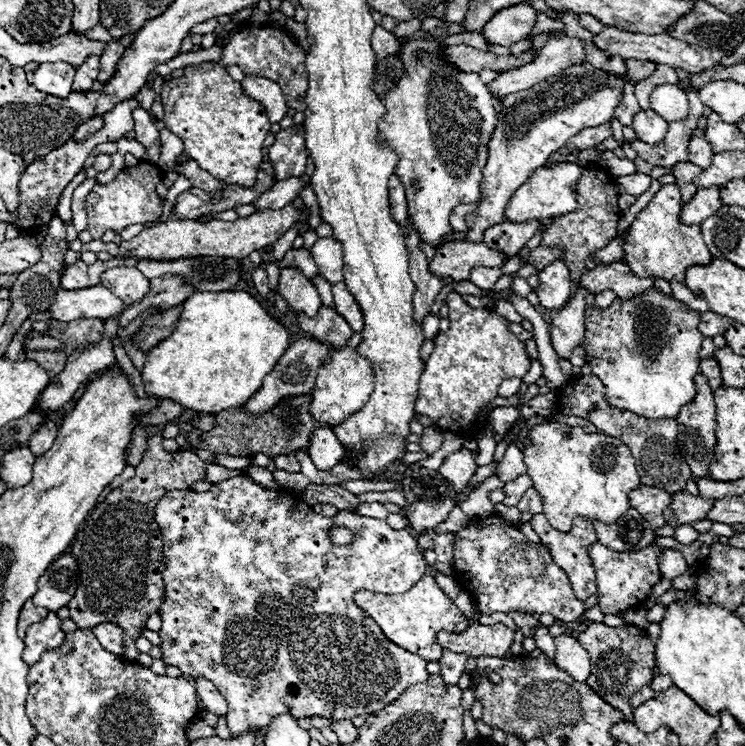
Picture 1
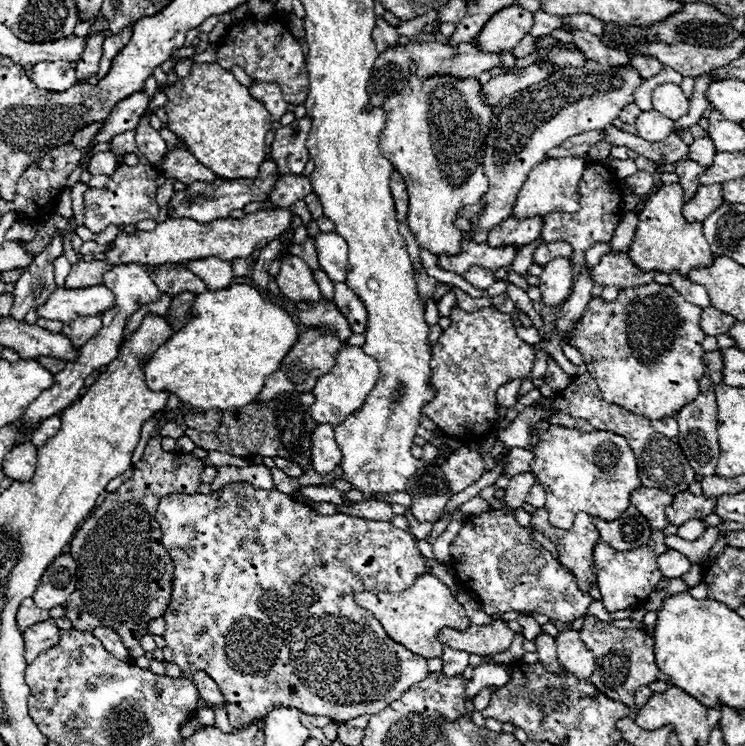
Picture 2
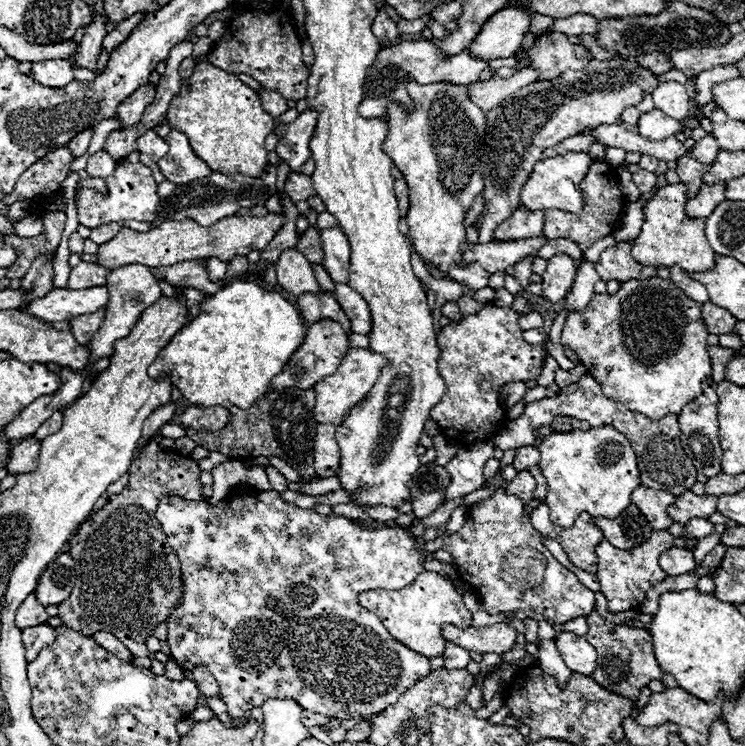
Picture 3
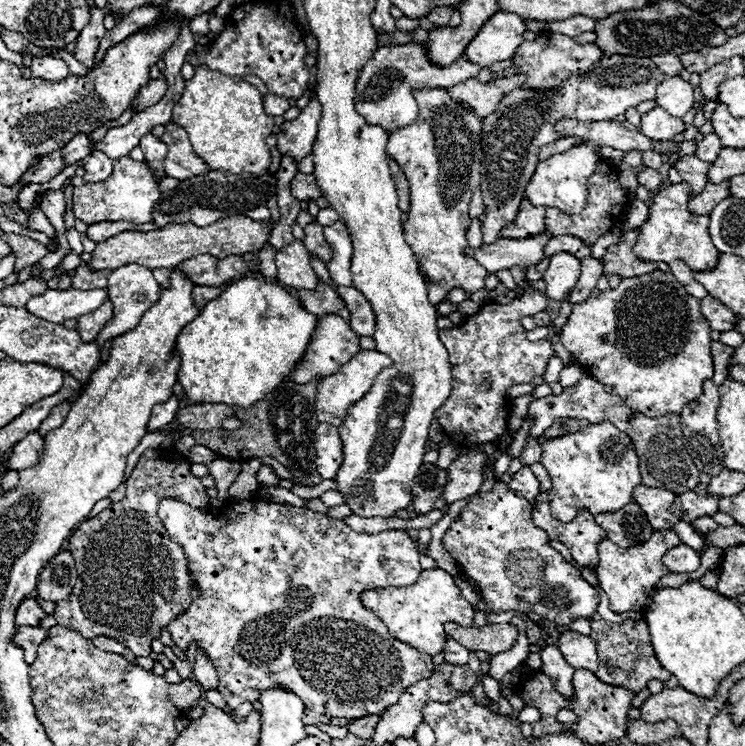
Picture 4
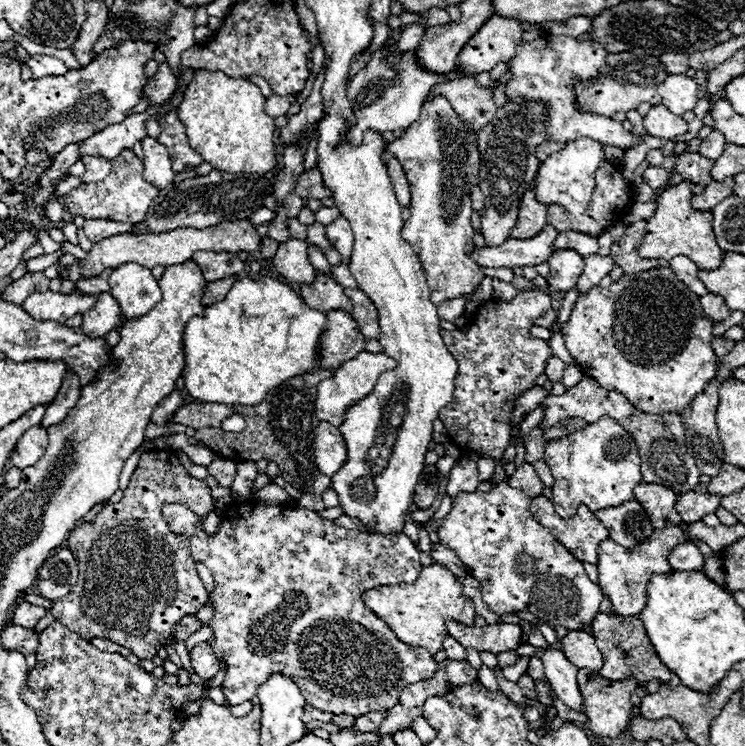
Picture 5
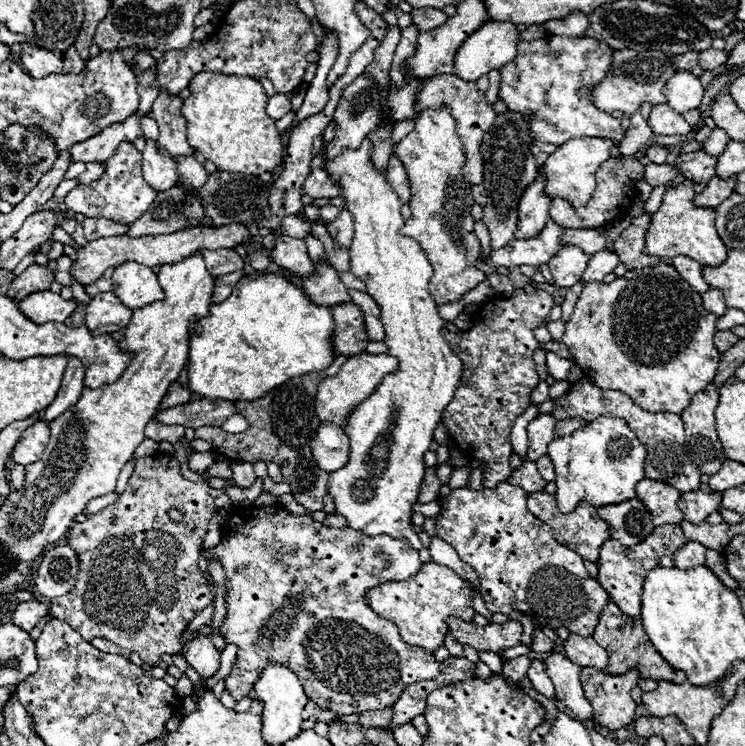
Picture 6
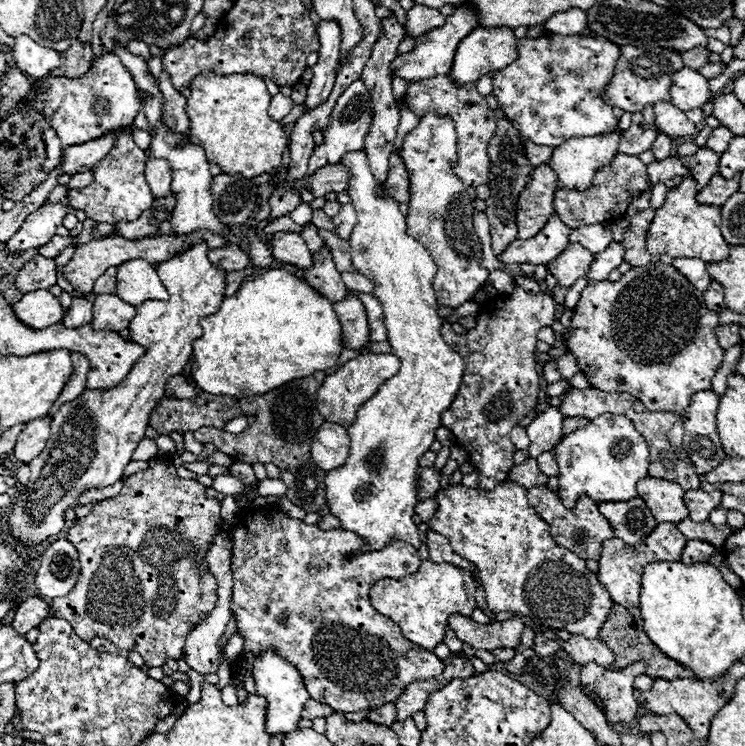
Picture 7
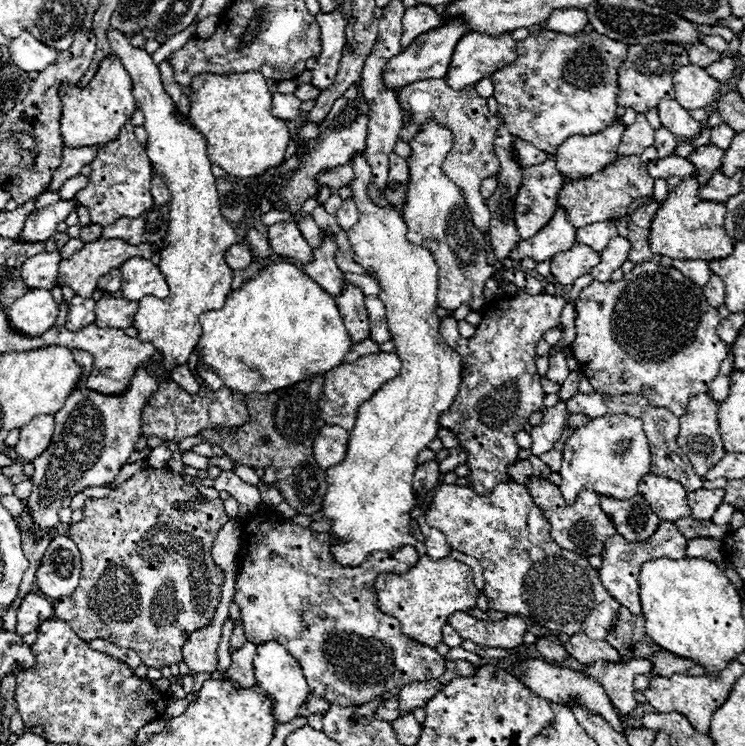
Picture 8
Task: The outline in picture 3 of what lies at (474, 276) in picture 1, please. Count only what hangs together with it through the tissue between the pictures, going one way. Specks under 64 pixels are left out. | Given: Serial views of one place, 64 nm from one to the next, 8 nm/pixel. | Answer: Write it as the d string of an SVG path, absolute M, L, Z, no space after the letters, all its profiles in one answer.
M410 82L410 84L408 84L408 94L410 94L410 98L412 98L414 104L416 104L416 112L410 114L410 116L406 116L404 110L402 110L398 104L390 104L390 108L388 108L388 138L386 138L386 144L384 144L384 148L382 148L382 150L392 158L392 162L398 166L398 170L404 174L404 180L408 182L408 190L410 190L410 210L408 210L408 216L406 216L406 222L408 222L408 238L410 238L412 246L416 248L416 252L420 254L420 258L422 258L424 262L432 262L432 266L436 266L448 280L458 282L458 284L466 284L470 290L480 290L480 288L484 288L484 286L488 284L490 274L488 274L486 270L482 270L480 264L470 262L470 264L466 264L466 268L464 268L464 266L460 266L460 262L462 262L462 244L466 244L466 226L464 226L462 220L464 220L466 210L470 208L474 196L480 194L480 192L484 190L484 180L482 180L482 176L480 176L478 164L480 164L480 160L482 160L482 156L484 156L484 144L482 144L482 140L484 140L484 130L486 130L486 116L482 114L480 108L476 108L474 102L468 100L468 96L466 96L466 86L454 86L454 84L424 84L424 86L420 86L420 84Z

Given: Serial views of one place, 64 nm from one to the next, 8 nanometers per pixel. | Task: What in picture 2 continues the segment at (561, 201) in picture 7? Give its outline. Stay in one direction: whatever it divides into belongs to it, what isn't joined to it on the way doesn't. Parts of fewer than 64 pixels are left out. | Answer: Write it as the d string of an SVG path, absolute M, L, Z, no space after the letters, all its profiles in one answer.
M590 164L584 170L584 176L578 184L580 188L580 210L576 214L558 214L550 212L544 216L544 230L542 240L544 242L558 242L566 240L574 248L574 256L570 258L572 264L584 266L584 252L592 248L596 242L610 242L614 236L614 230L618 226L620 218L620 206L622 206L622 192L616 188L616 176L610 168L604 164Z

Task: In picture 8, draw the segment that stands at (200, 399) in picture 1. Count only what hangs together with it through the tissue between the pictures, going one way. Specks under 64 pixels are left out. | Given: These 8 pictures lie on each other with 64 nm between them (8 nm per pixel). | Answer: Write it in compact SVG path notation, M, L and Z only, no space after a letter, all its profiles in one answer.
M290 262L270 264L260 270L254 278L244 282L242 288L232 290L220 310L204 312L200 316L200 324L200 366L196 368L196 374L212 390L228 386L242 394L276 392L340 366L344 356L354 346L334 298L324 292L306 272Z

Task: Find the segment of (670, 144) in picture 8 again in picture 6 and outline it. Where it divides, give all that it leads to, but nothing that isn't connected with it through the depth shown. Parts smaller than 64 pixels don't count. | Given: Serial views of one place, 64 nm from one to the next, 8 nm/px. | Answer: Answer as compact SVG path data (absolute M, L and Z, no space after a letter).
M654 144L654 146L650 146L650 148L646 150L646 156L648 156L652 162L656 162L656 164L666 162L666 154L668 154L668 148L666 148L666 146L660 146L660 144Z

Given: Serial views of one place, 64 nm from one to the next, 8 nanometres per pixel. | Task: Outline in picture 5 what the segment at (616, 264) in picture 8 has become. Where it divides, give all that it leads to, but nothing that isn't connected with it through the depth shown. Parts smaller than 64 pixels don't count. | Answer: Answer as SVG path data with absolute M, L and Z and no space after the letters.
M592 254L586 258L586 268L582 272L582 280L578 280L578 290L588 292L592 286L600 284L600 280L614 268L614 260L610 256Z

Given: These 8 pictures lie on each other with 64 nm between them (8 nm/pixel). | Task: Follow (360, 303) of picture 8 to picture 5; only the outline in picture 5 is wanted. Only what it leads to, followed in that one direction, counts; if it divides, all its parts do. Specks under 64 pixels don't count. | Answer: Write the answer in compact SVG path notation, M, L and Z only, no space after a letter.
M344 310L328 312L328 328L322 334L320 350L322 350L322 366L320 368L338 368L346 360L354 358L364 350L366 338L354 324L354 316Z

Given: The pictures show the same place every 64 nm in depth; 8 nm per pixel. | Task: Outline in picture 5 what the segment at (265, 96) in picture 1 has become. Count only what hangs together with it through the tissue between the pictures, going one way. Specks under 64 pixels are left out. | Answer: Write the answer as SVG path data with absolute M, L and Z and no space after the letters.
M272 94L270 98L266 98L266 112L272 116L272 118L278 118L278 116L284 116L290 108L290 100L286 96L278 96L278 94Z

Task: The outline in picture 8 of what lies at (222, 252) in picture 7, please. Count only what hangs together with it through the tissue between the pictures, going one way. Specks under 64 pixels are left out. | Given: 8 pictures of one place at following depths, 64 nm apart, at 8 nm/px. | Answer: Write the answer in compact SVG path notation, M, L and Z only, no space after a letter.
M238 242L234 244L230 250L226 250L226 262L234 268L234 270L244 270L252 264L254 254L250 250L250 246L246 242Z

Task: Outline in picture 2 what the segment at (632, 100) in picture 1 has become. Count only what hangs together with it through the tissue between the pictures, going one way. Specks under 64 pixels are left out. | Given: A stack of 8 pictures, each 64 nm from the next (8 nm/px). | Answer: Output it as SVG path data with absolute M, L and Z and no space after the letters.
M626 104L626 108L622 108L622 112L618 114L618 118L622 122L626 122L626 124L634 124L636 118L638 118L638 114L640 114L640 110L638 110L636 104Z

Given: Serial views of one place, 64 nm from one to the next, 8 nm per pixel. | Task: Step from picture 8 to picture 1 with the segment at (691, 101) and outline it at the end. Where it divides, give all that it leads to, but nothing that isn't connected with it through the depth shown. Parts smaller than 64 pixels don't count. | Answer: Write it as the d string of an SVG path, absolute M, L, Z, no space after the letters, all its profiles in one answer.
M662 84L654 88L650 96L650 108L658 112L666 122L676 122L686 118L688 114L688 98L686 92L676 84Z

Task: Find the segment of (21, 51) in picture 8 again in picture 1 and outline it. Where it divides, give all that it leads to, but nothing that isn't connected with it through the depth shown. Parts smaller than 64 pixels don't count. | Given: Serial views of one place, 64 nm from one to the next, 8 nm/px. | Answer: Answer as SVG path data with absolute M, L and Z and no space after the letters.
M54 62L54 64L40 64L34 70L32 84L46 94L62 96L66 98L72 92L72 80L74 80L76 68L66 62Z

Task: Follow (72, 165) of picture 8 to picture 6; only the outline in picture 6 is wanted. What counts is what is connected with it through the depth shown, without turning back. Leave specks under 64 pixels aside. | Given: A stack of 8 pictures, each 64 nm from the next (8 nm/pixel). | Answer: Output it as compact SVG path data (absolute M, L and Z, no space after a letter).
M138 114L130 116L130 120L122 124L114 124L106 128L106 132L100 132L98 136L92 136L90 140L82 144L74 144L70 148L70 160L74 162L104 162L110 156L114 156L120 142L134 142L138 136L142 136Z

